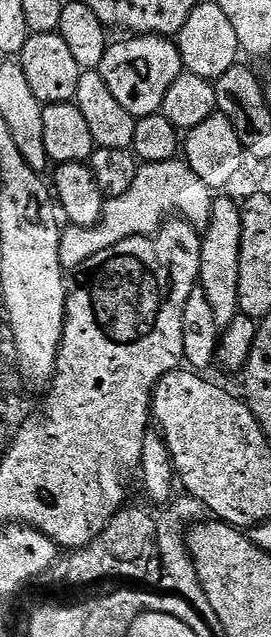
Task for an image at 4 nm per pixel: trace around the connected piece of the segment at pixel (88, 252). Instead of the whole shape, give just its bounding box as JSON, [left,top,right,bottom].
[61,159,214,271]

